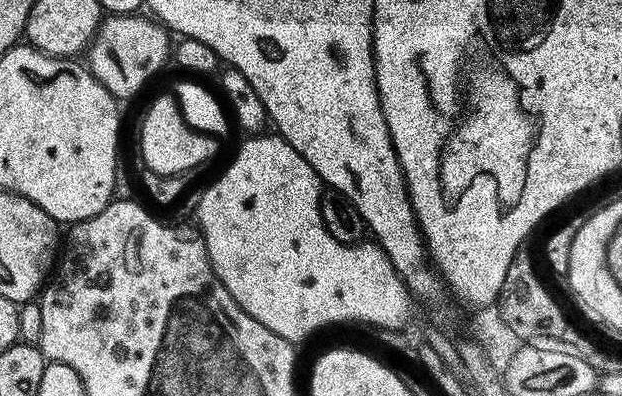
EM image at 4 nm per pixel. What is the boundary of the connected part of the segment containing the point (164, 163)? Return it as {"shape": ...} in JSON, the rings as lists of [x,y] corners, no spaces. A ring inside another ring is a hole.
{"shape":[[[172,94],[161,95],[145,111],[145,120],[141,123],[141,159],[148,170],[160,175],[178,175],[184,171],[196,172],[217,151],[218,141],[212,134],[197,131],[194,125],[188,124],[180,111],[180,106]]]}

